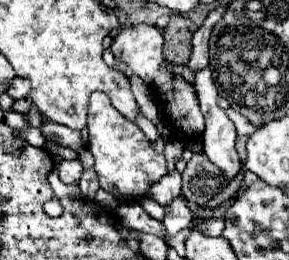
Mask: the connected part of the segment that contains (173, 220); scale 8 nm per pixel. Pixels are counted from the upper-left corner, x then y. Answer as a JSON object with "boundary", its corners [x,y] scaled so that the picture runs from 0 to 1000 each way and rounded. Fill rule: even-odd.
{"boundary":[[[612,758],[599,765],[578,796],[571,796],[571,842],[564,842],[564,865],[578,881],[578,896],[599,912],[606,896],[619,896],[626,881],[647,881],[661,873],[661,804],[647,796],[640,765],[633,758]]]}

